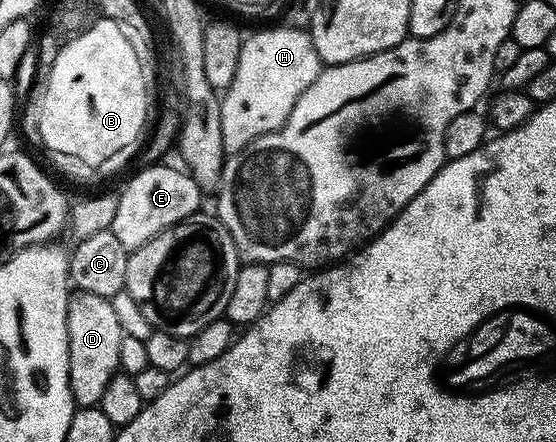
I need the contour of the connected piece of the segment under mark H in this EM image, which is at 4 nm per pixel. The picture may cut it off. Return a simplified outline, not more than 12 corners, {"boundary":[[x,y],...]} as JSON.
{"boundary":[[305,29],[242,39],[218,103],[227,155],[279,130],[323,68]]}

